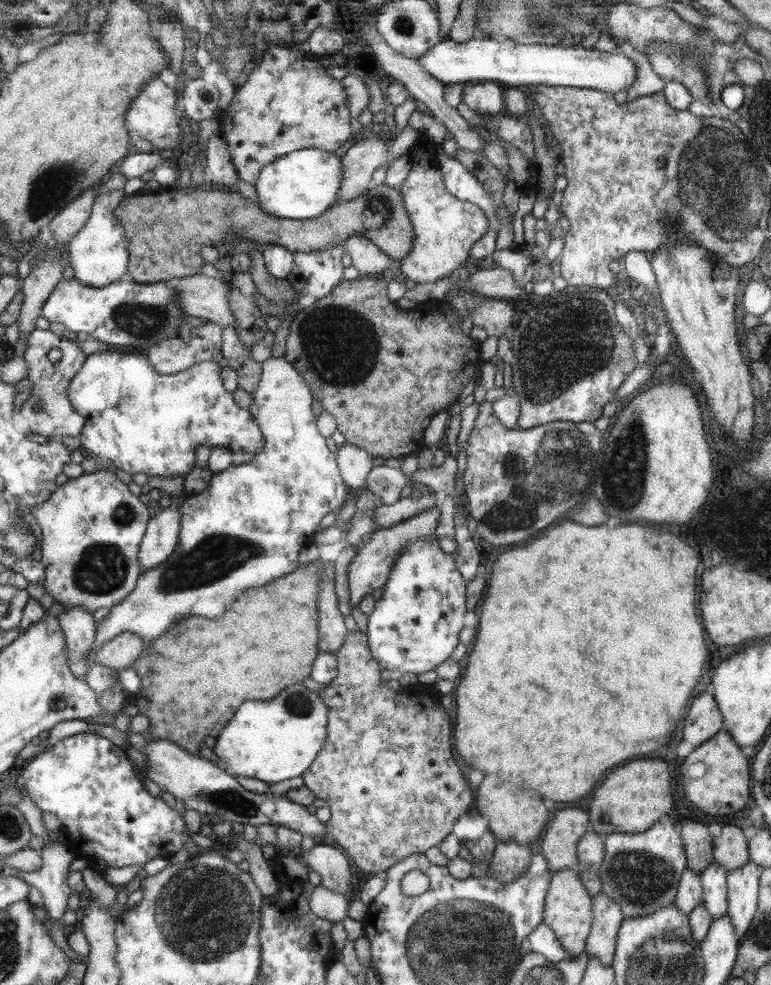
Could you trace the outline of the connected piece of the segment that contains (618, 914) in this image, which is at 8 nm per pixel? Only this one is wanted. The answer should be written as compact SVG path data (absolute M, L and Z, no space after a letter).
M597 892L593 896L593 924L592 932L589 932L587 942L585 943L584 954L588 957L593 956L601 962L601 964L610 965L613 955L616 952L616 936L620 930L620 924L623 922L623 913L620 905L615 900L605 896L603 892Z

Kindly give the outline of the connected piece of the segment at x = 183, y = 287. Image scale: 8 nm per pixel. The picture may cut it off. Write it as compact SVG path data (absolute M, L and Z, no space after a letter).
M201 274L183 277L175 282L175 289L180 294L180 310L185 316L213 322L221 328L235 327L236 320L230 310L226 282Z

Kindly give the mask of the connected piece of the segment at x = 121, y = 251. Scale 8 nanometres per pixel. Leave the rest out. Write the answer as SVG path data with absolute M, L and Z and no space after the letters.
M115 189L98 195L91 218L67 245L71 256L69 266L74 270L74 278L83 285L103 288L118 282L125 274L128 274L130 253L125 228L115 216L115 209L127 196L129 194L123 189Z

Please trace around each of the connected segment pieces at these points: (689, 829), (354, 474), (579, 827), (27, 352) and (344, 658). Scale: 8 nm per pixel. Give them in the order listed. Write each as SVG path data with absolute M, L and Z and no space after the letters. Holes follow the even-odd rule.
M687 822L681 826L681 840L687 857L687 868L693 873L703 873L711 862L711 836L705 826Z
M344 442L335 448L340 475L350 488L360 489L364 486L365 478L373 467L372 457L362 448Z
M575 808L561 810L549 821L541 839L541 851L547 862L549 873L563 869L575 869L579 864L577 843L583 834L591 832L587 814Z
M35 329L31 332L27 347L22 352L27 366L27 379L32 383L30 395L31 398L43 400L43 407L35 406L35 404L25 404L23 406L23 416L31 422L30 426L33 432L39 432L44 437L51 439L59 439L66 434L67 436L77 436L83 432L86 426L84 416L79 414L79 411L73 406L69 396L69 386L77 377L77 374L82 370L82 367L87 360L87 355L81 349L79 341L71 341L67 338L53 334L51 330ZM53 348L58 348L62 354L57 362L49 361L49 352Z
M349 631L349 634L345 635L341 647L337 649L334 655L335 661L337 661L337 676L319 692L328 710L326 740L316 760L313 760L308 770L305 770L300 777L307 790L319 800L323 800L330 810L329 820L324 822L329 842L339 848L346 858L349 858L352 867L359 873L383 874L409 855L421 854L431 846L438 847L443 841L443 836L448 836L451 832L453 820L456 820L457 816L467 813L469 804L473 802L474 792L471 792L471 788L467 786L465 778L461 776L459 766L455 764L455 760L451 756L451 746L449 746L449 740L451 740L450 717L437 703L439 695L433 689L433 686L419 684L418 682L411 686L401 687L401 690L389 690L383 684L377 660L373 659L372 652L369 651L367 636L361 631Z

